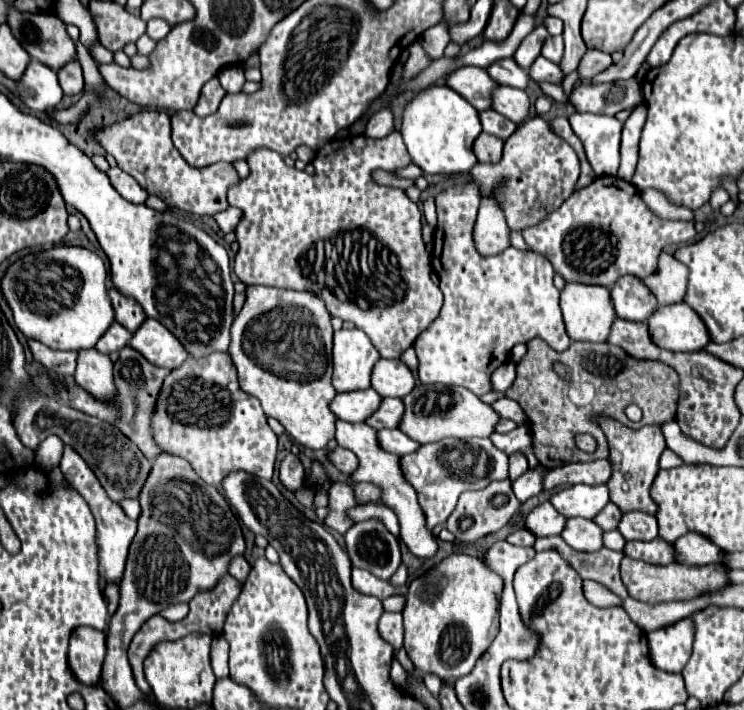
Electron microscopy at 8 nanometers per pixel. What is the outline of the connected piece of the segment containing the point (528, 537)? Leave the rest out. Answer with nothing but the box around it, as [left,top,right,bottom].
[507,528,535,546]

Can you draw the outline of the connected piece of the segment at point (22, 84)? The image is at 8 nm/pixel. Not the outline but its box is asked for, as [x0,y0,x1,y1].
[17,60,63,112]

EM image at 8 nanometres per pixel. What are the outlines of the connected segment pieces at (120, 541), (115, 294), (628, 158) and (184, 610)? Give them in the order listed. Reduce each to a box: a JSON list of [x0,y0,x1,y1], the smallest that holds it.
[[61,446,137,582],[109,288,147,332],[617,103,647,180],[160,603,189,622]]

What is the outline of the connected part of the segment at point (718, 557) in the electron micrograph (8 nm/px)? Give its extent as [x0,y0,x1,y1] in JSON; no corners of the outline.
[675,532,725,566]

